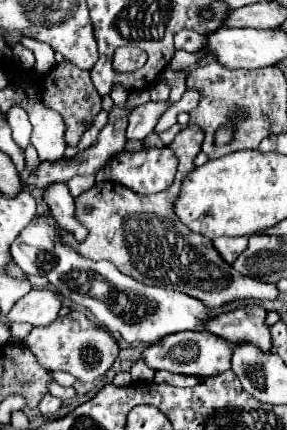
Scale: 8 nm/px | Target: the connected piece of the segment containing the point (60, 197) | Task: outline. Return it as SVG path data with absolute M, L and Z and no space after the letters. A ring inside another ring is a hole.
M50 184L44 190L44 202L46 202L48 210L52 212L52 216L56 218L56 222L60 224L62 230L70 232L76 240L84 240L86 238L88 232L82 226L82 222L76 218L74 198L68 192L66 184Z

